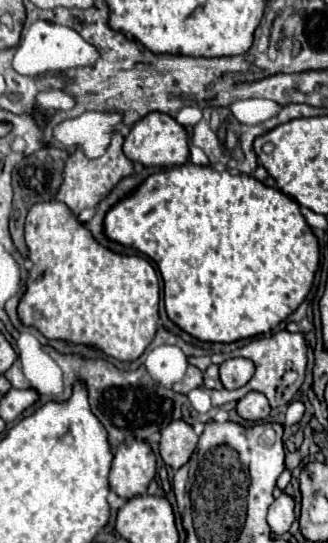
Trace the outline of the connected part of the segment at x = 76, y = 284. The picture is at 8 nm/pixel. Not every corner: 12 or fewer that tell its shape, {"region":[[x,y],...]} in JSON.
{"region":[[62,202],[26,216],[18,304],[48,340],[134,362],[158,326],[152,264]]}

